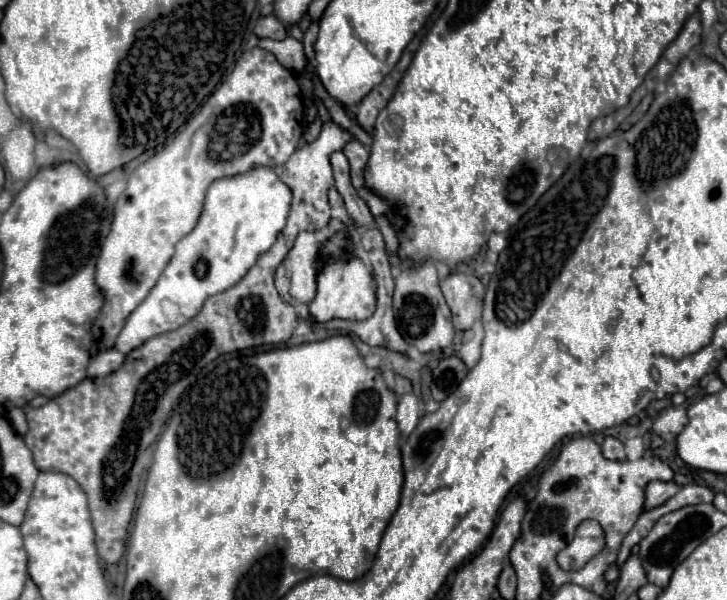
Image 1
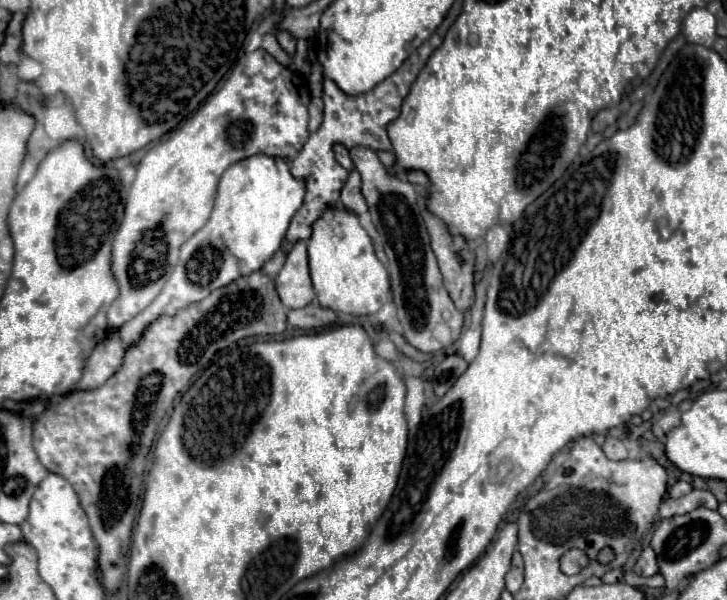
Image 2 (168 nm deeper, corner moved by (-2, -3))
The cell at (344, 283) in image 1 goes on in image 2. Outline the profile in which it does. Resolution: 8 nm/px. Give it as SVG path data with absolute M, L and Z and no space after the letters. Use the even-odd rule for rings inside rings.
M329 207L315 221L309 239L309 269L319 305L325 309L357 317L373 317L383 303L391 299L389 275L375 255L371 237L359 225L357 215L345 209Z

